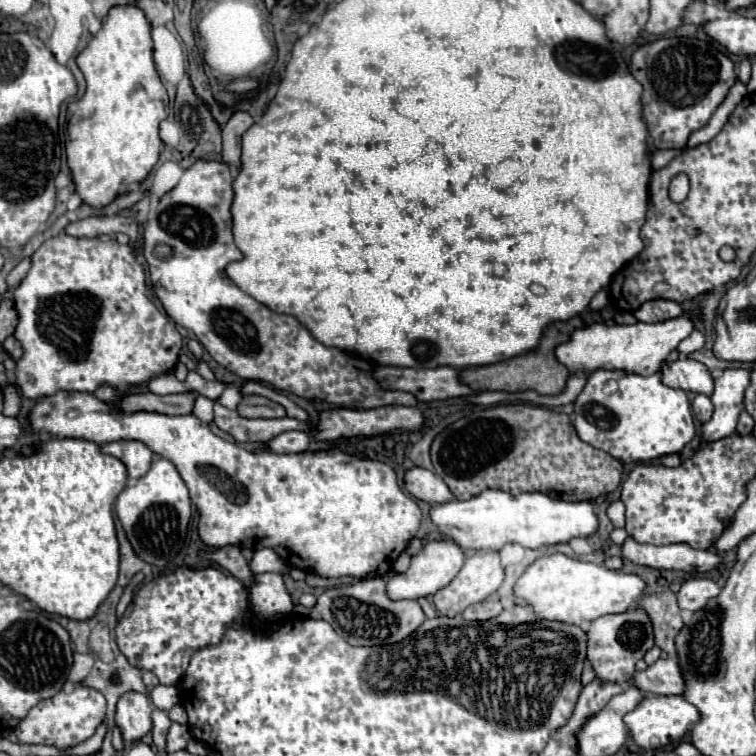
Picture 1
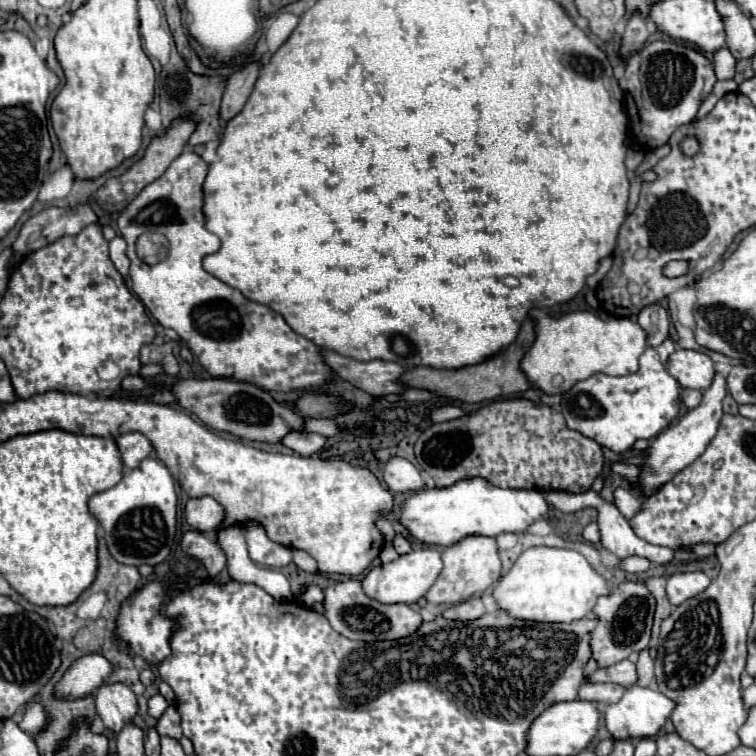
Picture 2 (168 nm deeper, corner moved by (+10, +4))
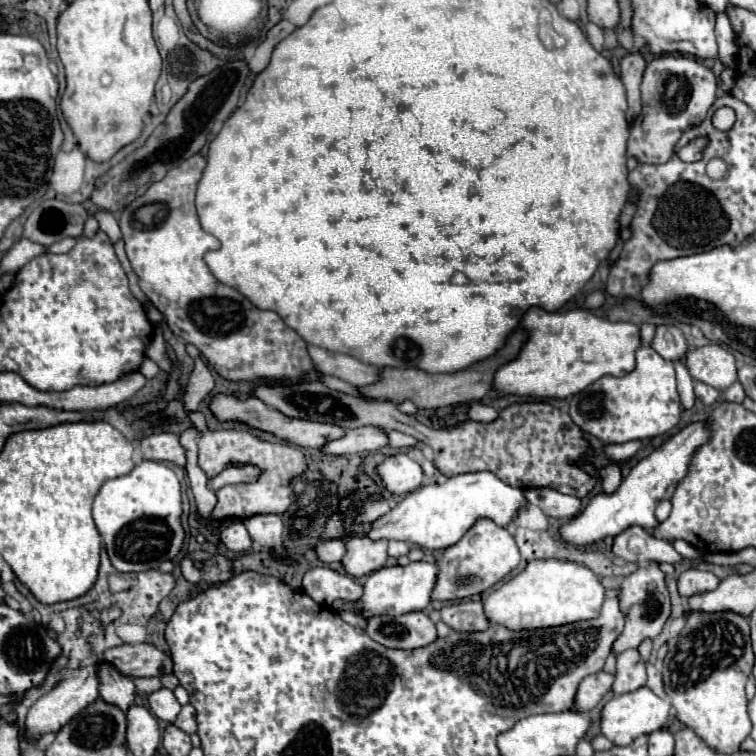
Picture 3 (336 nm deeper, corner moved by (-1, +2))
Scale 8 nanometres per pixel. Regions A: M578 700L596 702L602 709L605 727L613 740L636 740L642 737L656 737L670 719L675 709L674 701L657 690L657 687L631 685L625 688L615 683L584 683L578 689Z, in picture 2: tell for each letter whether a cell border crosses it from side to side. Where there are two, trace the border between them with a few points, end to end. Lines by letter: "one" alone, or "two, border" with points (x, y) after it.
A: two, border (626, 688), (615, 702), (602, 707)

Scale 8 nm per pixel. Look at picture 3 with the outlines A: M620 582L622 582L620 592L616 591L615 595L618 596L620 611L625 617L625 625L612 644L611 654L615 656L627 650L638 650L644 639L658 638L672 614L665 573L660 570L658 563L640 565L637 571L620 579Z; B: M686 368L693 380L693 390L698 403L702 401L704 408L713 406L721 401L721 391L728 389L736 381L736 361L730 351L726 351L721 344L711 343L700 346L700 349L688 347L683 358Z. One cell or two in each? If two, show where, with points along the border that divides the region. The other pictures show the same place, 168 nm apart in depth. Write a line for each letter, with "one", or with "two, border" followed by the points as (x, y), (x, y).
A: one
B: two, border (693, 382), (699, 380), (713, 386), (720, 392)

